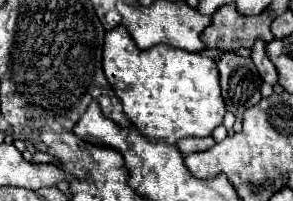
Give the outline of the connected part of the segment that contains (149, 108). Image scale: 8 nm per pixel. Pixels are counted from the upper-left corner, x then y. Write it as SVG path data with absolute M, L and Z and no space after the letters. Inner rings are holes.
M120 24L112 28L110 32L106 32L102 68L104 68L108 84L112 84L112 90L120 98L128 120L144 136L152 140L166 138L170 144L176 144L178 138L186 138L186 136L210 136L212 130L220 126L224 120L226 108L220 96L218 68L214 60L208 56L202 56L198 52L186 52L186 50L172 48L172 46L152 46L148 50L140 50L130 38L128 30Z

